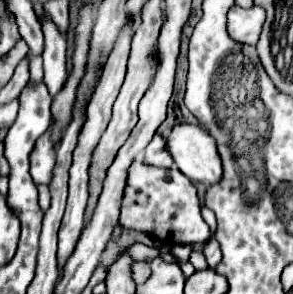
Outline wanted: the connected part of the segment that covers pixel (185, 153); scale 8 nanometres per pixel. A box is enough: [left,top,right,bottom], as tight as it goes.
[166,123,222,183]

